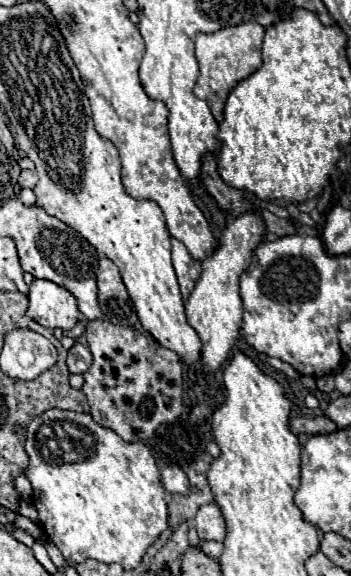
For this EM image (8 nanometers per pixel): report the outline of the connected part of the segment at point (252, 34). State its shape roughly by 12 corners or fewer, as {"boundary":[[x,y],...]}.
{"boundary":[[264,26],[196,36],[194,94],[220,122],[230,90],[262,64]]}

